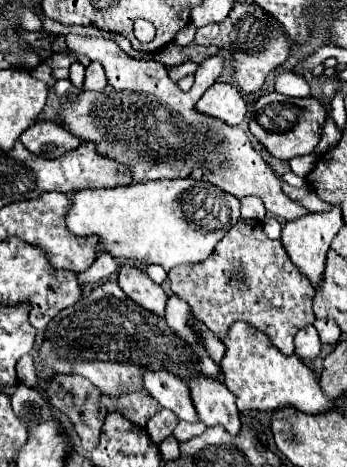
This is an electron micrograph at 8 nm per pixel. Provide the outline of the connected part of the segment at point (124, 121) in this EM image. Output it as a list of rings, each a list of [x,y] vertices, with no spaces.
[[[68,34],[66,44],[72,52],[84,54],[90,60],[98,60],[104,66],[106,76],[108,76],[108,88],[104,88],[102,92],[84,92],[84,94],[76,94],[76,96],[70,94],[68,98],[72,98],[72,100],[66,102],[60,110],[62,126],[66,130],[78,134],[80,140],[94,142],[104,156],[114,158],[118,162],[126,162],[128,166],[132,166],[132,174],[134,174],[136,182],[158,180],[158,178],[194,178],[194,180],[210,182],[210,184],[222,188],[224,192],[234,194],[236,198],[258,196],[264,202],[266,212],[272,212],[274,216],[278,216],[282,220],[294,220],[294,218],[306,214],[304,206],[300,206],[300,204],[296,204],[296,202],[292,202],[290,198],[284,196],[284,192],[280,190],[280,182],[274,176],[272,168],[252,148],[252,144],[250,144],[248,136],[244,134],[244,130],[240,130],[236,126],[234,128],[224,126],[224,122],[220,122],[216,118],[202,116],[200,112],[196,112],[196,108],[194,108],[196,102],[218,80],[218,76],[224,68],[224,60],[220,56],[206,58],[198,66],[196,82],[194,82],[192,90],[182,92],[178,88],[178,84],[168,78],[166,68],[160,62],[156,62],[156,60],[136,60],[136,58],[128,56],[110,38]]]

